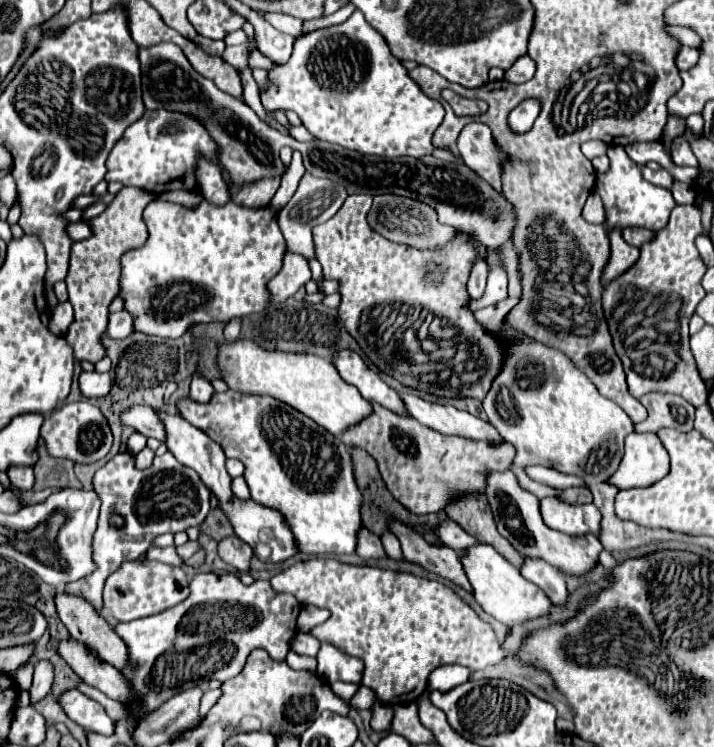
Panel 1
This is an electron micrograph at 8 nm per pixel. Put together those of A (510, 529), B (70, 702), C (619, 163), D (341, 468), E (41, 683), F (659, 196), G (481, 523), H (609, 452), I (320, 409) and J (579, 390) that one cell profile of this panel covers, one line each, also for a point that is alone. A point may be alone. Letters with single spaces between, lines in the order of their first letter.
A
B
C F
D
E
G
H J
I

